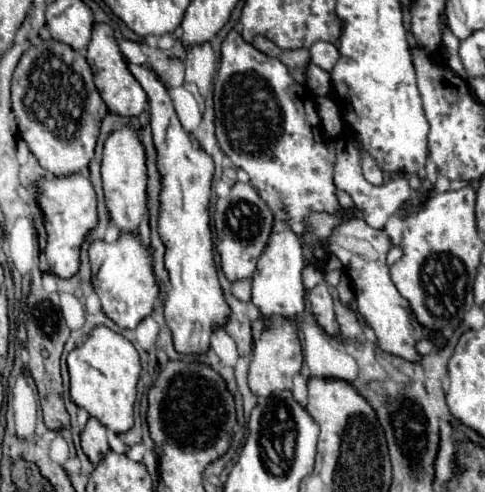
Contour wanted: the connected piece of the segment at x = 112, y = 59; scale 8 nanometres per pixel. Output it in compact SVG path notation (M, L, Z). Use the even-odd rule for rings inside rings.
M109 25L93 27L93 37L91 37L91 43L89 43L85 55L87 55L87 63L91 65L99 95L103 97L109 113L115 113L121 117L139 117L147 109L147 95L143 91L143 87L137 83L137 79L129 73L129 69L123 61L123 55L115 43L113 29Z

